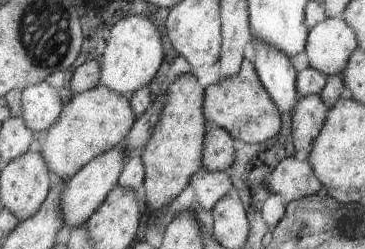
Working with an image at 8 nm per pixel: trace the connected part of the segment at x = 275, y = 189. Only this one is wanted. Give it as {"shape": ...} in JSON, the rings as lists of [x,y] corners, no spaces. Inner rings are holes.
{"shape":[[[294,157],[282,159],[270,173],[270,181],[266,183],[270,195],[280,195],[284,205],[318,195],[322,183],[314,175],[308,161],[298,161]]]}

